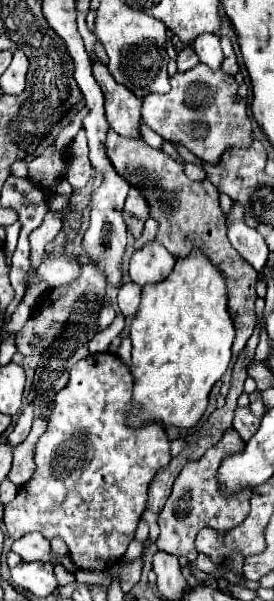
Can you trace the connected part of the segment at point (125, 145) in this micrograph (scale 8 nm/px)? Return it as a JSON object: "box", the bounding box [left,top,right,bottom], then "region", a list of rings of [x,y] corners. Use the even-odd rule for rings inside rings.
{"box":[106,130,258,356],"region":[[[108,130],[106,138],[106,154],[112,162],[112,166],[130,180],[132,186],[138,186],[144,190],[146,200],[150,204],[150,216],[154,216],[160,224],[158,228],[158,242],[168,248],[170,254],[186,256],[194,246],[202,248],[204,254],[218,264],[218,268],[226,274],[230,304],[228,310],[232,314],[234,326],[236,326],[236,340],[234,340],[234,356],[238,356],[252,336],[254,330],[254,300],[256,300],[256,280],[258,272],[232,248],[226,236],[226,216],[218,202],[218,190],[208,182],[194,182],[186,178],[182,164],[178,164],[174,158],[164,154],[162,150],[156,150],[148,146],[144,140],[136,138],[122,138],[120,134],[114,134],[114,130]]]}

